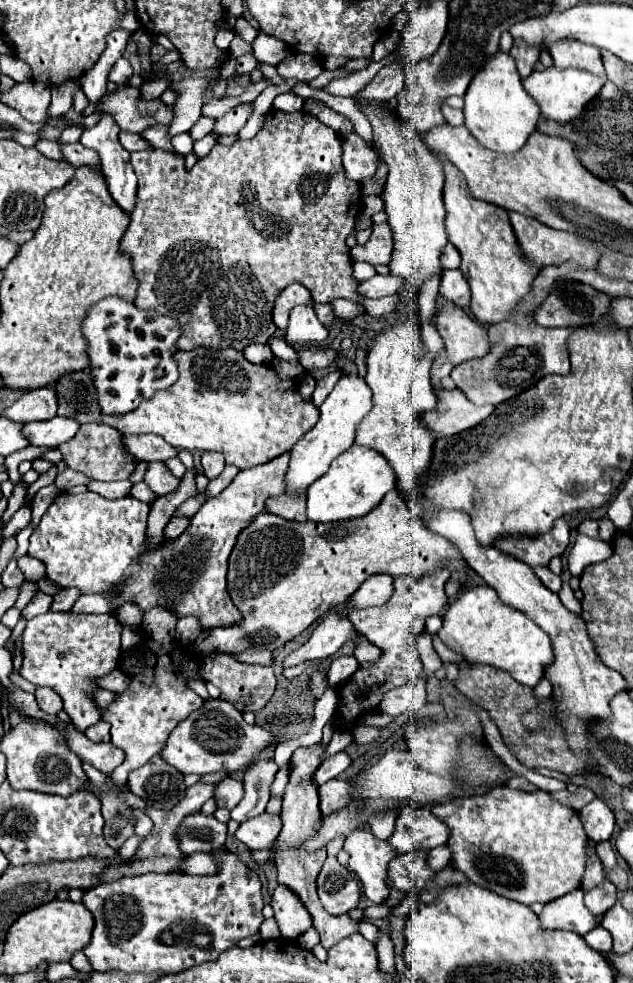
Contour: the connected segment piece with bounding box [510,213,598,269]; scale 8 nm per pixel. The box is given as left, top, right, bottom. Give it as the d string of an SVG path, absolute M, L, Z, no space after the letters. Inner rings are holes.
M510 213L510 221L514 225L514 233L518 237L518 243L524 251L524 255L536 263L540 269L546 265L562 265L566 261L578 261L584 267L592 267L598 263L598 253L594 253L594 249L586 247L578 237L578 233L570 233L570 231L556 231L550 229L548 225L542 225L538 219L534 217L526 217L522 213Z

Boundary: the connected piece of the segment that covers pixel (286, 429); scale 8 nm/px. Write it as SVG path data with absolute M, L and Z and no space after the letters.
M200 347L188 353L176 351L174 361L178 361L178 381L122 417L108 417L98 409L98 393L94 393L90 371L68 373L50 385L58 393L58 415L74 419L80 425L104 423L122 435L156 433L176 449L220 451L226 463L238 469L250 469L280 457L318 421L318 409L314 403L302 401L296 381L282 381L280 385L268 365L252 365L236 349L226 347L216 351Z

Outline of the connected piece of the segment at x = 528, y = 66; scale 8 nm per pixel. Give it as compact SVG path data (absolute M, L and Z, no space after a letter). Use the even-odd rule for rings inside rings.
M514 41L510 55L516 59L518 71L522 77L528 77L534 69L534 63L538 61L540 55L540 47L538 45L526 45L524 41Z

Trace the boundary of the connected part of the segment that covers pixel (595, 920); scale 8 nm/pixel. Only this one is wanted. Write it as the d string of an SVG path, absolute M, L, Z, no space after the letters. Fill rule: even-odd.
M576 889L574 893L566 893L564 897L546 903L540 921L546 929L566 929L586 935L590 929L598 927L600 917L584 905L584 891Z

